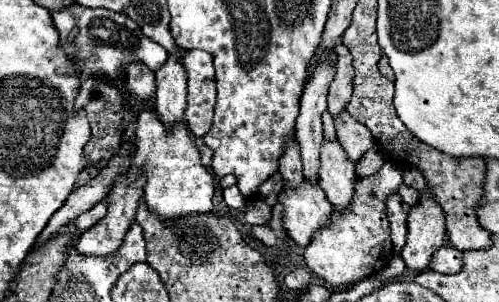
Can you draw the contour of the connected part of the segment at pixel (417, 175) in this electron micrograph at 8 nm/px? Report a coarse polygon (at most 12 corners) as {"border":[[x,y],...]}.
{"border":[[419,168],[403,182],[419,192],[407,214],[401,258],[415,272],[429,270],[443,246],[445,216]]}

